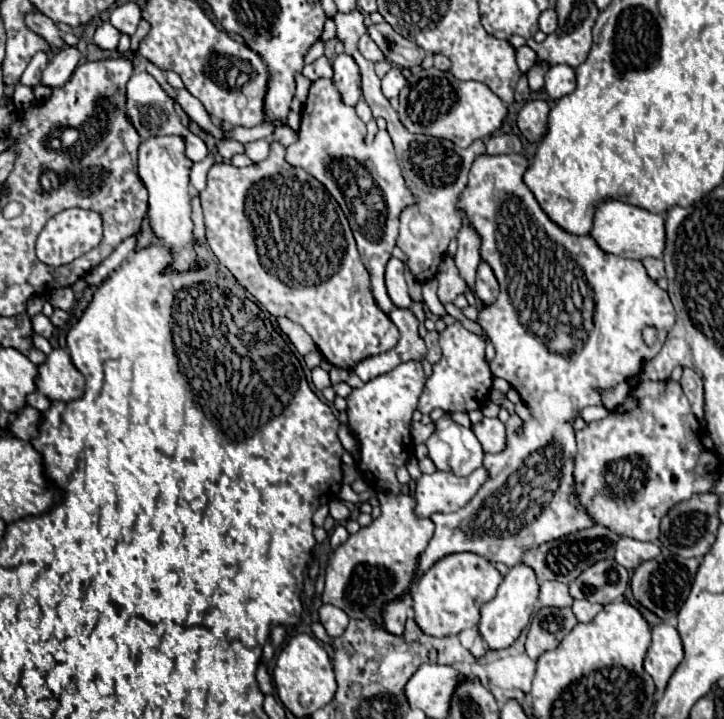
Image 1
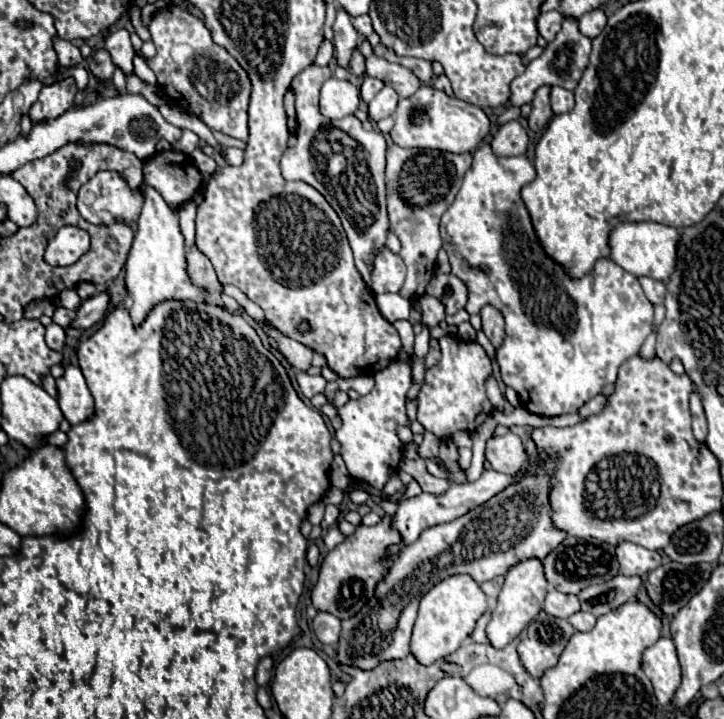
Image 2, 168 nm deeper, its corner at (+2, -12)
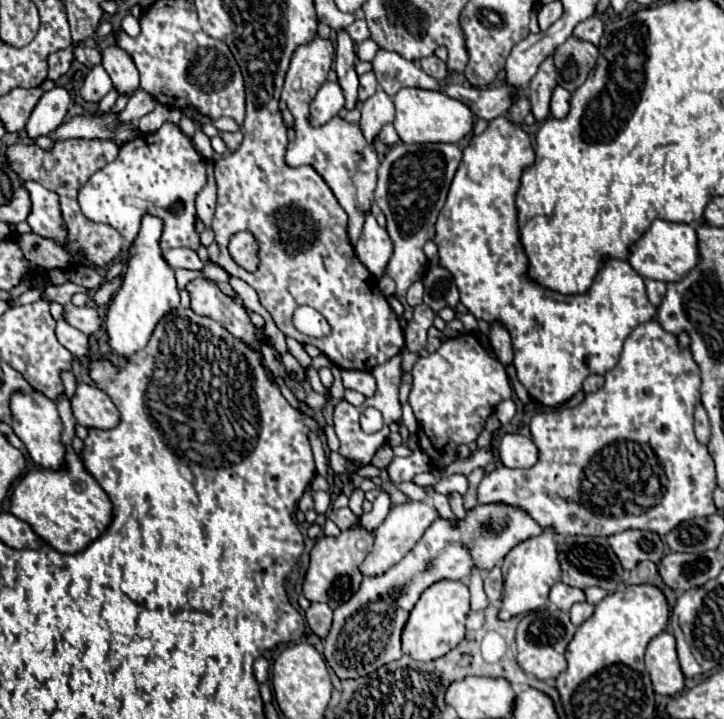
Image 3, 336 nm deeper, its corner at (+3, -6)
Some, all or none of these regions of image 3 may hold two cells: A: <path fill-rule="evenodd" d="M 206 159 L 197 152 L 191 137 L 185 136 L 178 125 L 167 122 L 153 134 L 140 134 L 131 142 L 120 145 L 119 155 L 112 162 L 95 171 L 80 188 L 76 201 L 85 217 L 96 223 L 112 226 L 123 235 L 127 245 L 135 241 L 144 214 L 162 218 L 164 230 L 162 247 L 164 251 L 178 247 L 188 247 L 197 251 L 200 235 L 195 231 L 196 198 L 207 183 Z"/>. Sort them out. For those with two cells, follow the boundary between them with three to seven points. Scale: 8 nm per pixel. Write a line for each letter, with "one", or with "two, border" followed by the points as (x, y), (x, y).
A: one

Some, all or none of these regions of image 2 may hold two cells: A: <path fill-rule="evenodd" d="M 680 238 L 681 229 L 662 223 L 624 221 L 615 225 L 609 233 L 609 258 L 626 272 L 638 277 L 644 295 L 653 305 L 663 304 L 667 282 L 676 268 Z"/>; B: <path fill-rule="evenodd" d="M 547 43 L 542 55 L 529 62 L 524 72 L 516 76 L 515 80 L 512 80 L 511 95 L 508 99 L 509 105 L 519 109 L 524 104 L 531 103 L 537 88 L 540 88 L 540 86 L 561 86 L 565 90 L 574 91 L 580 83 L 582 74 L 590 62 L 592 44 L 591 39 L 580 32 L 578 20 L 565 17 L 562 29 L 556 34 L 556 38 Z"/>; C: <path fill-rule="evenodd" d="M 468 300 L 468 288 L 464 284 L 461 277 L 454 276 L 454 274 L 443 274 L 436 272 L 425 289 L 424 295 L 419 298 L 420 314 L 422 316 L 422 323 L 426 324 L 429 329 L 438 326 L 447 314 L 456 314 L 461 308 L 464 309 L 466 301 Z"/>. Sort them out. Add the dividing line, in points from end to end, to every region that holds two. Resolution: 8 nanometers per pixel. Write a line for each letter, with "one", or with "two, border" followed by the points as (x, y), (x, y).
A: two, border (638, 278), (642, 275), (647, 275), (666, 283)
B: one
C: two, border (424, 293), (434, 296), (443, 306), (446, 315)

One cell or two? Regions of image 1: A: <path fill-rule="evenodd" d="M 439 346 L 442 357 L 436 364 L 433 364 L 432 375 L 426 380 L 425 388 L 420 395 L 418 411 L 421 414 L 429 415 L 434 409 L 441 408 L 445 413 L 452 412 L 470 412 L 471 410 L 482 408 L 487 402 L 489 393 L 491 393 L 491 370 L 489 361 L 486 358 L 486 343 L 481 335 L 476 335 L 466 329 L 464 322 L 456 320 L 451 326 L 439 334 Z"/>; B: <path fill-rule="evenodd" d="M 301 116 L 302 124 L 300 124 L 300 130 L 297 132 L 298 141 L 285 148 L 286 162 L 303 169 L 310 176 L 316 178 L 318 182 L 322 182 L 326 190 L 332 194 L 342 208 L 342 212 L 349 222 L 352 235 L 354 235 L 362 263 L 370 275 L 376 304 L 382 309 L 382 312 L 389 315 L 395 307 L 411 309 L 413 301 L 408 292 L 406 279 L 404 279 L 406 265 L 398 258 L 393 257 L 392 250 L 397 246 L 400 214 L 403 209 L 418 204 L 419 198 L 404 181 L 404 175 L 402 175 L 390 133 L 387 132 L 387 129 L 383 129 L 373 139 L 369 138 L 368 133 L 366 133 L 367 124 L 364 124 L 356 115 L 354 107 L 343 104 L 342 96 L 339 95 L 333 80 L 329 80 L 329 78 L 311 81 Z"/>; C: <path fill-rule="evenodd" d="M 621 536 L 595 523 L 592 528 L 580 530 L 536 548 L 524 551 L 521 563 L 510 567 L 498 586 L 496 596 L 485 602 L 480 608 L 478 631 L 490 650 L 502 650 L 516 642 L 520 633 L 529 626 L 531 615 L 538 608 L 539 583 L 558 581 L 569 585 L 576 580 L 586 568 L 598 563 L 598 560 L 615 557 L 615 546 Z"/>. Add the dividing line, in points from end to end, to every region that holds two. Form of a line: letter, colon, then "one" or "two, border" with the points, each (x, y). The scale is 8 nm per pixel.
A: one
B: two, border (393, 257), (385, 266), (384, 283), (387, 295), (395, 306)
C: two, border (520, 563), (527, 565), (534, 572), (538, 583)

